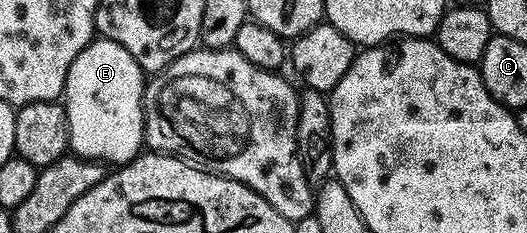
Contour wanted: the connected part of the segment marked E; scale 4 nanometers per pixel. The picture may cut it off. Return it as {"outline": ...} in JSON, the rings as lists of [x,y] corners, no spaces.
{"outline":[[[104,38],[98,39],[85,48],[73,60],[65,79],[63,107],[69,123],[69,148],[72,155],[85,160],[104,162],[109,166],[128,164],[142,151],[145,144],[145,86],[146,73],[141,71],[139,62],[123,50],[123,46]]]}

